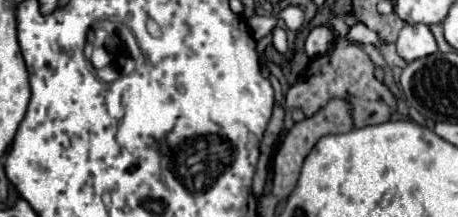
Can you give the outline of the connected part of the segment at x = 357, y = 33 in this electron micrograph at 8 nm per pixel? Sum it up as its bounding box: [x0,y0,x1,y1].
[347,23,381,45]

